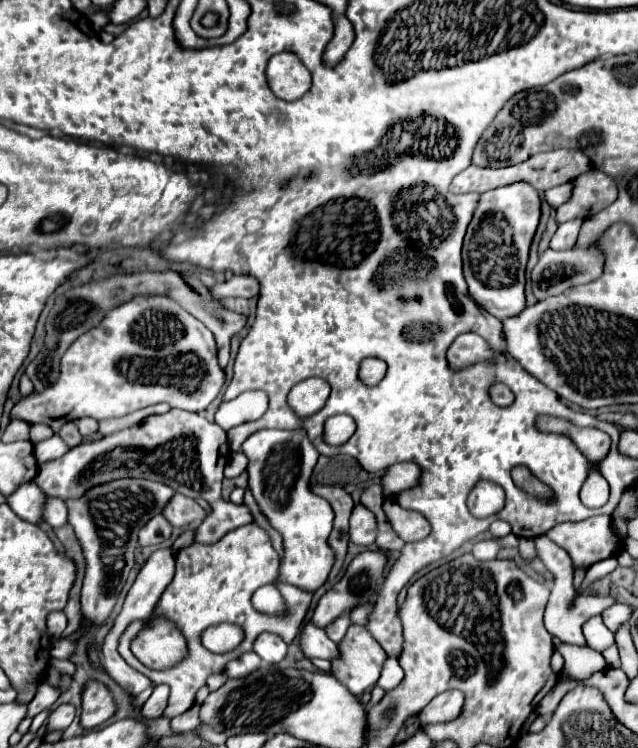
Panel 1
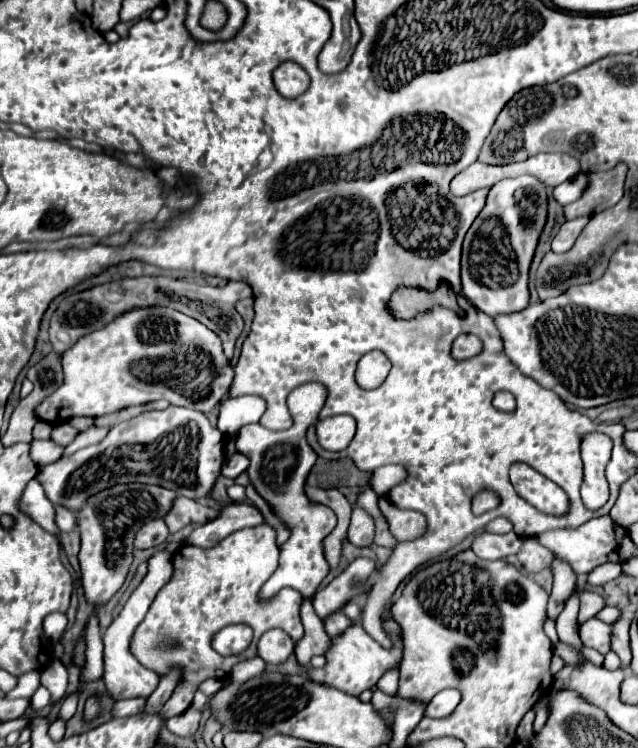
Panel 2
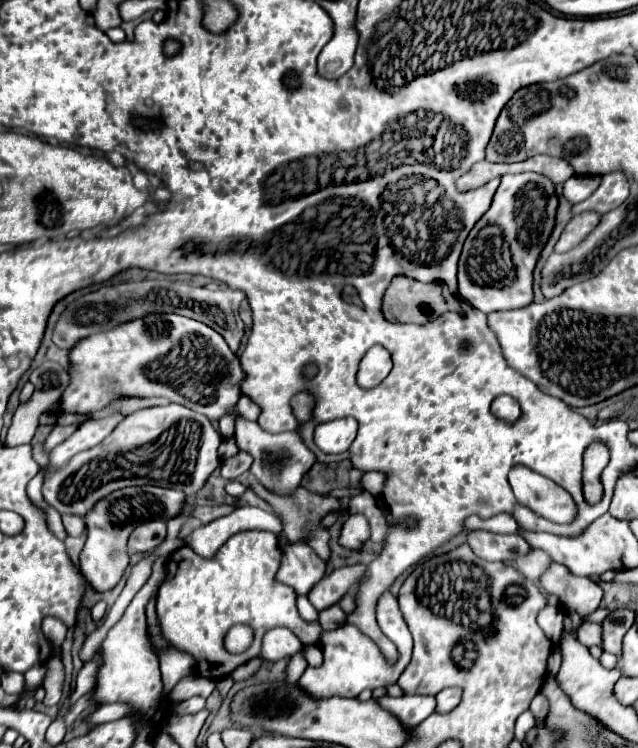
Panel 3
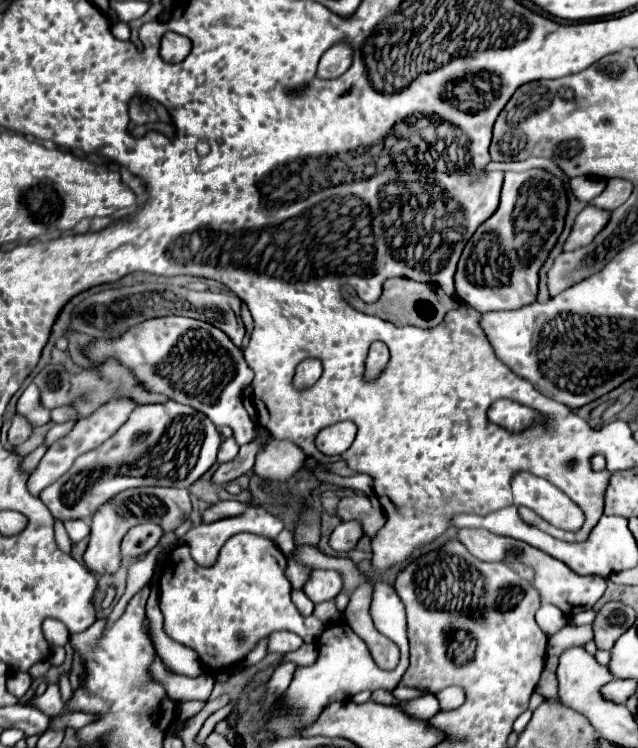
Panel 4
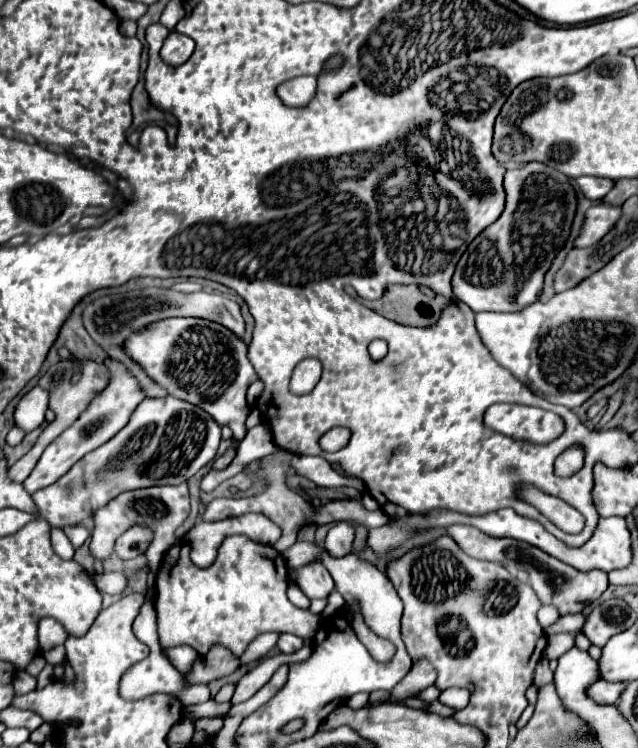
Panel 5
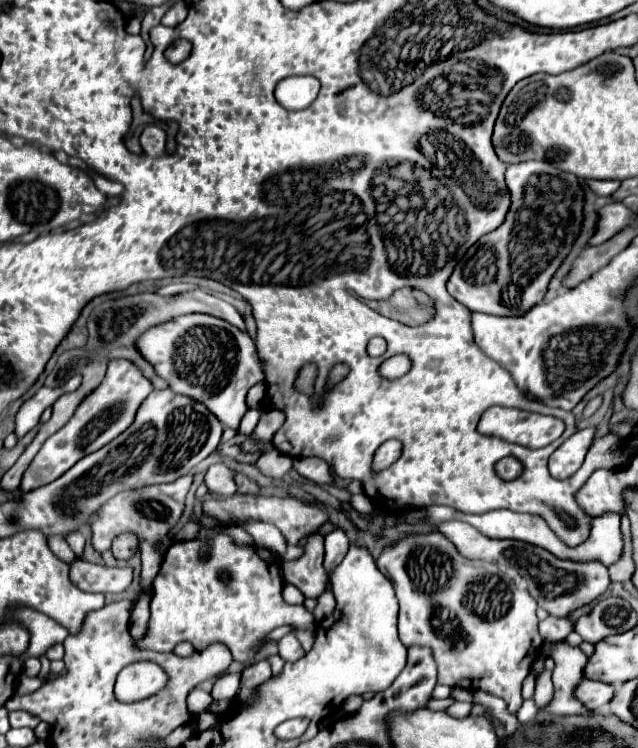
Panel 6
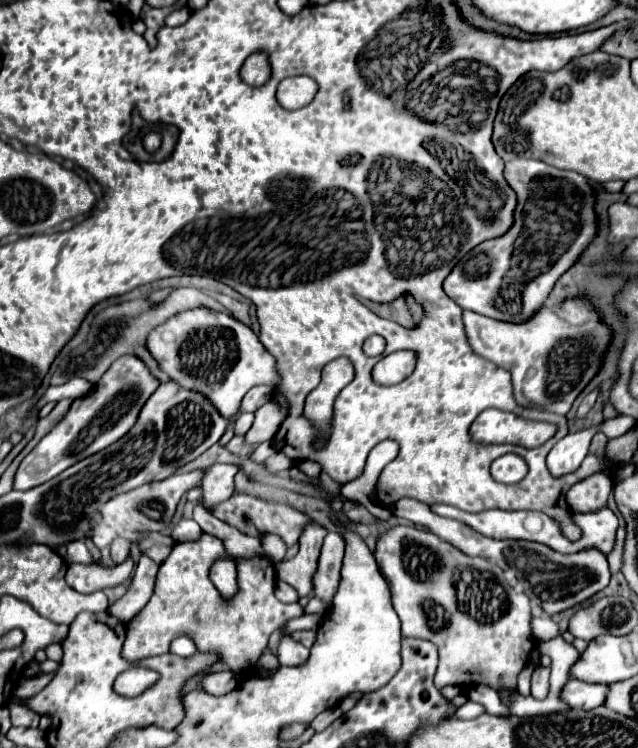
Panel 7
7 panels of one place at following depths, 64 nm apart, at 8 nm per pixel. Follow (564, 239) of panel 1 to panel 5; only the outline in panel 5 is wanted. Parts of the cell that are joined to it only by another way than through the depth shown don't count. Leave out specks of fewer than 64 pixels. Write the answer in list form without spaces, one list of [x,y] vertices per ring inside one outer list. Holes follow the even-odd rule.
[[[610,204],[592,206],[586,212],[586,222],[584,222],[580,238],[576,240],[576,246],[586,248],[600,242],[602,236],[606,236],[616,226],[620,216],[622,216],[622,208],[618,206],[610,206]]]

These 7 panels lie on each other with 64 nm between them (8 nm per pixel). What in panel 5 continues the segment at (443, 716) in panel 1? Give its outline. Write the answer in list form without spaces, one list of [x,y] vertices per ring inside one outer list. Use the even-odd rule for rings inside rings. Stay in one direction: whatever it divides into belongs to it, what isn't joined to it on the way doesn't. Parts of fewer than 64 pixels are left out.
[[[448,688],[440,694],[438,698],[442,704],[452,706],[452,708],[464,708],[470,702],[470,692],[466,688]]]

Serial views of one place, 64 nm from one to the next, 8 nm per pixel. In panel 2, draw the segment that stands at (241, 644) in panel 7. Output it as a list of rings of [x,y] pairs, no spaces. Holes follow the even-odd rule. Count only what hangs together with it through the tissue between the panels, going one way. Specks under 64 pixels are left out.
[[[254,526],[254,528],[242,528],[234,534],[230,534],[228,538],[224,538],[218,546],[210,548],[210,550],[202,550],[202,548],[194,548],[194,546],[186,544],[180,547],[172,558],[174,572],[169,582],[158,592],[153,606],[150,608],[150,616],[138,626],[136,632],[136,646],[138,646],[138,656],[146,668],[164,674],[170,666],[182,666],[184,674],[176,686],[176,692],[172,694],[172,698],[164,704],[162,708],[162,718],[172,718],[182,714],[194,696],[196,686],[206,680],[206,678],[218,678],[222,680],[224,676],[228,676],[228,672],[234,668],[234,664],[238,664],[240,660],[248,660],[252,656],[258,656],[256,652],[256,644],[260,640],[260,634],[270,630],[270,628],[282,628],[286,630],[296,642],[300,638],[304,638],[304,626],[300,622],[300,602],[302,596],[300,592],[296,592],[294,588],[282,588],[280,590],[280,598],[270,598],[270,600],[262,600],[260,588],[264,586],[264,582],[272,576],[272,572],[278,568],[278,546],[276,546],[276,530],[270,526]],[[228,624],[248,624],[250,628],[254,628],[254,640],[252,646],[248,650],[244,650],[242,654],[236,656],[222,656],[212,648],[212,638],[218,634],[218,630],[226,628]]]

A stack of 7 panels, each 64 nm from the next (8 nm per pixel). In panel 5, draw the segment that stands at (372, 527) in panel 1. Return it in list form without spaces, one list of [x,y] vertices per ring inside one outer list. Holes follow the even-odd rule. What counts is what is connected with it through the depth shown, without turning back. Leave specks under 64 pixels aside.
[[[336,522],[326,536],[326,552],[332,558],[342,558],[352,550],[354,540],[354,528],[346,522]]]

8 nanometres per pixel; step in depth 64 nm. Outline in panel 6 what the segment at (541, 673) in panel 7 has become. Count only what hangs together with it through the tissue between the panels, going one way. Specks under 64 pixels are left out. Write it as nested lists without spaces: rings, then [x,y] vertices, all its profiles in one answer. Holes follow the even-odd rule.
[[[544,670],[536,678],[536,690],[534,690],[534,702],[536,706],[546,706],[552,700],[552,680],[550,680],[550,670]]]

